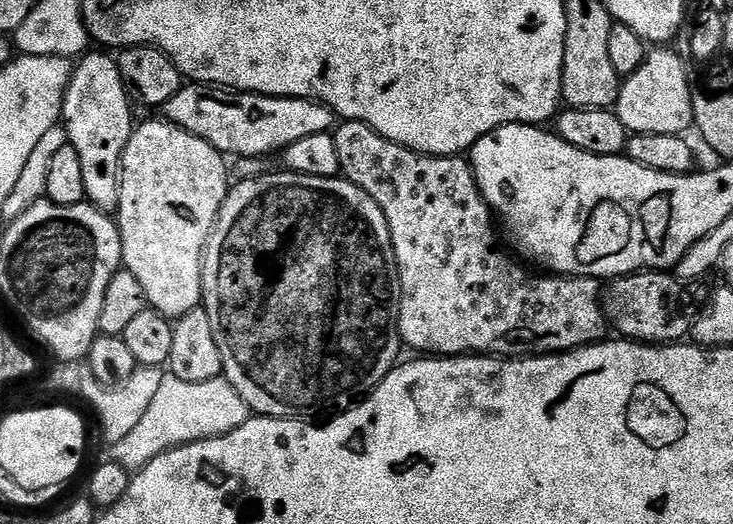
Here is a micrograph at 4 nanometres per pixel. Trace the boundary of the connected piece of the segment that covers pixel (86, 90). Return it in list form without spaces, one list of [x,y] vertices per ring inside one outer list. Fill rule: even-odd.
[[[92,50],[73,67],[72,80],[68,83],[64,99],[62,125],[68,132],[68,143],[74,146],[74,150],[78,150],[78,158],[82,158],[82,182],[86,186],[87,199],[101,212],[109,214],[115,213],[120,206],[120,160],[124,157],[134,127],[128,100],[130,101],[130,93],[122,82],[120,65],[113,57],[111,60],[110,57]]]

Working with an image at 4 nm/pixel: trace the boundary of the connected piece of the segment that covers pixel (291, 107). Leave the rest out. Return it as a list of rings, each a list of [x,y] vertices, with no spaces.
[[[195,82],[181,86],[178,94],[162,105],[162,112],[168,123],[202,138],[228,158],[268,158],[271,152],[283,153],[294,142],[310,138],[310,134],[332,132],[338,120],[336,113],[319,100],[257,96],[255,92],[234,92]]]

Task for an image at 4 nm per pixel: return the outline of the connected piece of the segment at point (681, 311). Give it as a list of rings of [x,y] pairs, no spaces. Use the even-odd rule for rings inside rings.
[[[645,270],[632,276],[619,277],[602,292],[604,314],[621,337],[646,344],[674,344],[692,331],[693,317],[688,317],[685,285],[668,270]]]

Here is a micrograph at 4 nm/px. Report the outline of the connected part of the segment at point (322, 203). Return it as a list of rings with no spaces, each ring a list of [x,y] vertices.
[[[279,171],[255,176],[252,180],[241,180],[229,187],[228,196],[222,202],[222,210],[216,219],[216,229],[212,231],[212,237],[208,239],[208,246],[204,250],[202,306],[206,314],[210,314],[210,322],[214,325],[214,339],[218,342],[218,350],[222,350],[224,376],[256,416],[316,418],[319,417],[316,416],[319,412],[331,413],[355,401],[356,392],[371,392],[396,367],[396,355],[402,349],[400,329],[396,327],[400,317],[400,271],[396,265],[388,223],[378,202],[374,202],[370,194],[343,178],[314,178],[297,172]]]

